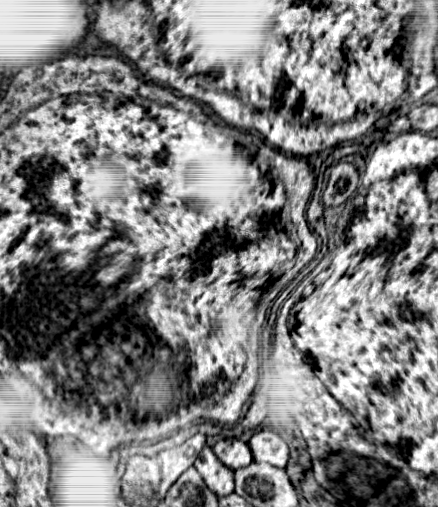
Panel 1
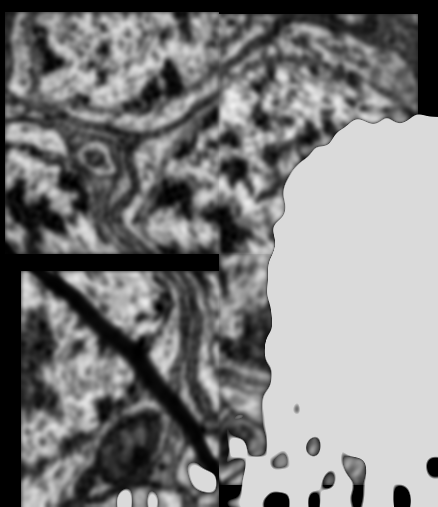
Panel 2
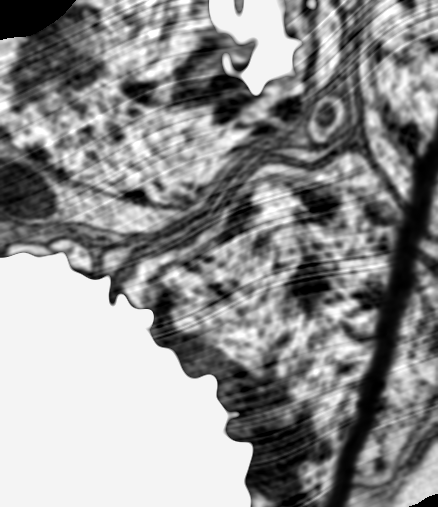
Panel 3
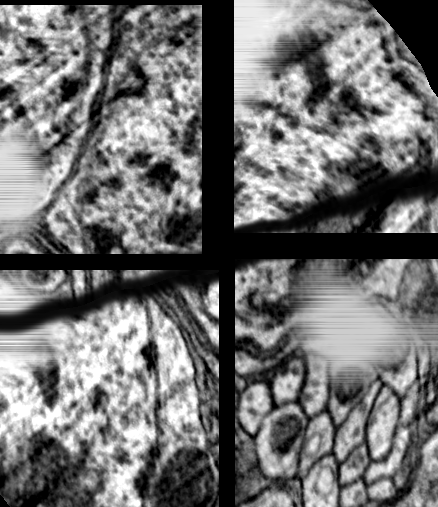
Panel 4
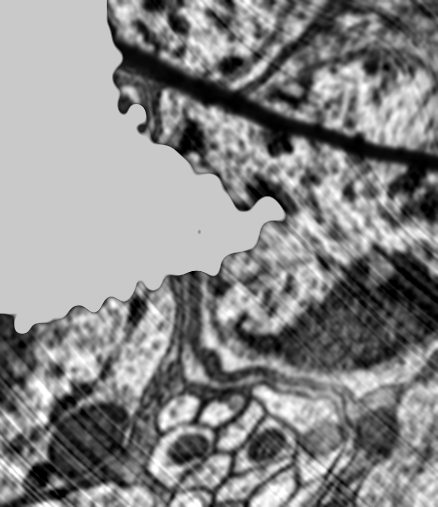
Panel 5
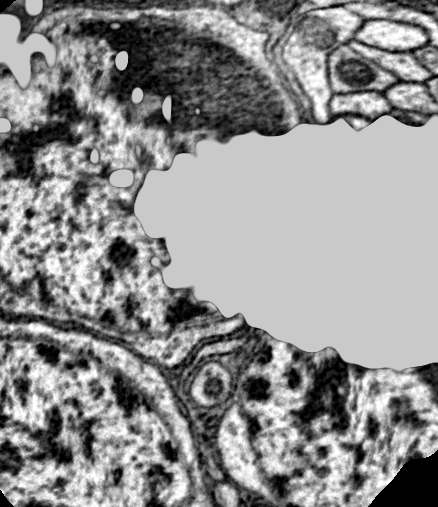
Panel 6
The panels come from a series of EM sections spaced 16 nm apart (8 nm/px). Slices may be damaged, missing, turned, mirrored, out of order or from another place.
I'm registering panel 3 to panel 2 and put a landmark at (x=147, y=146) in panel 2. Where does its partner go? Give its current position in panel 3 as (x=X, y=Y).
(x=360, y=163)

